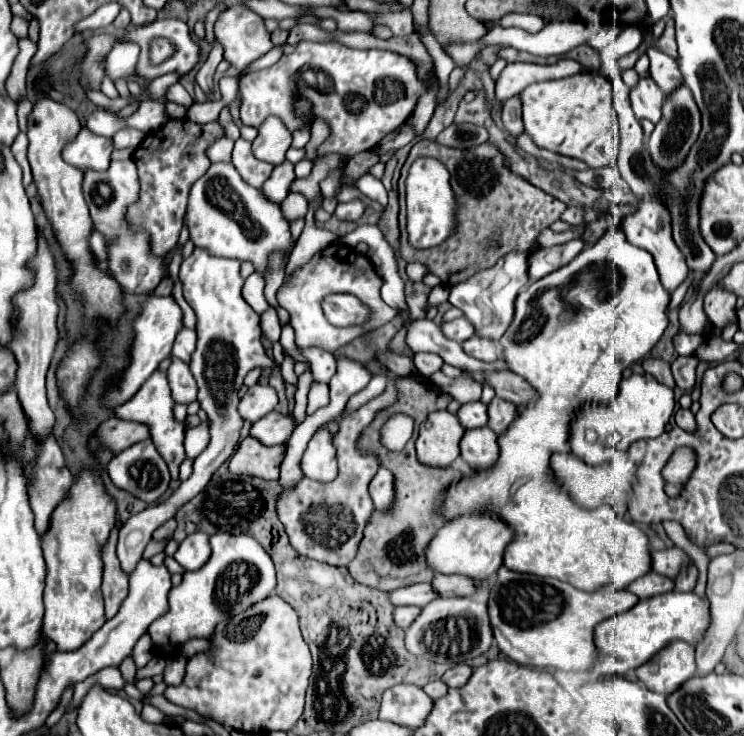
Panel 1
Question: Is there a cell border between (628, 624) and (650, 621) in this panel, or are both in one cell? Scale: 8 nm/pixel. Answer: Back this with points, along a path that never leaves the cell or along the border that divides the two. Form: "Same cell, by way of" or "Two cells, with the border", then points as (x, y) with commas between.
Same cell, by way of (639, 620)

